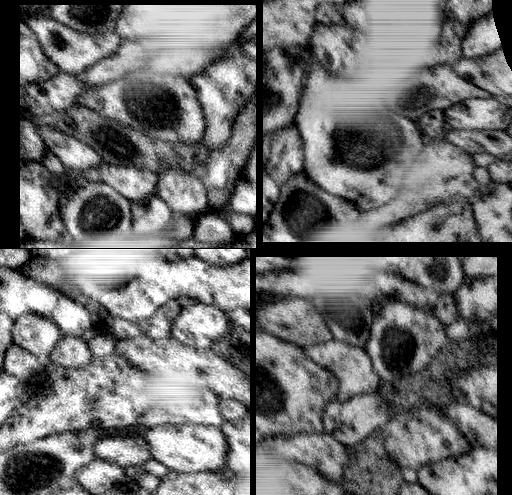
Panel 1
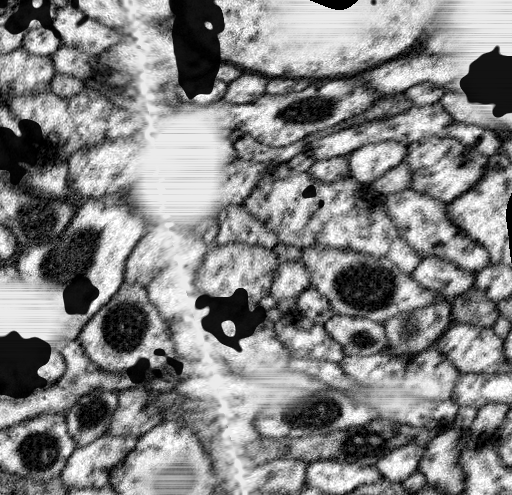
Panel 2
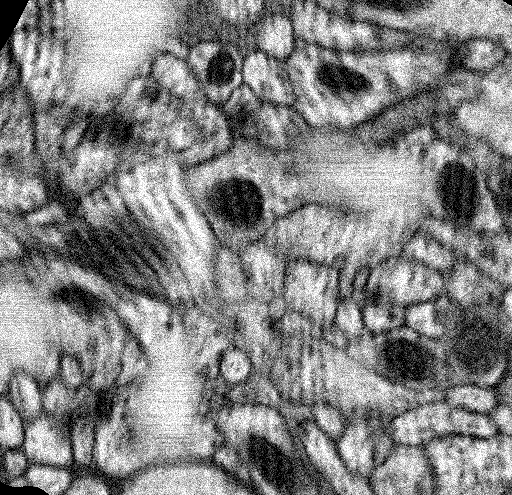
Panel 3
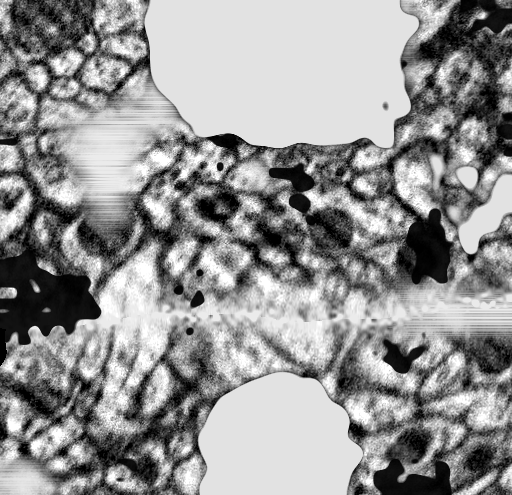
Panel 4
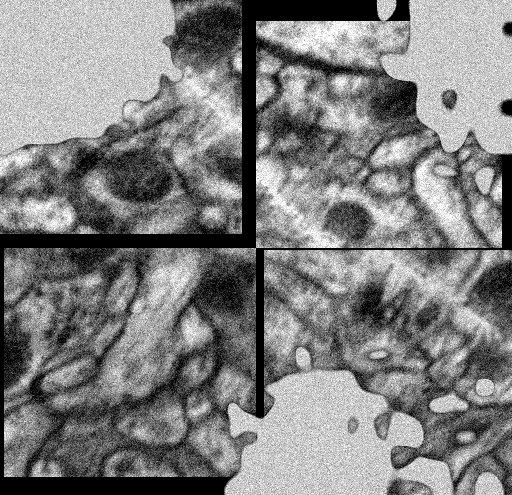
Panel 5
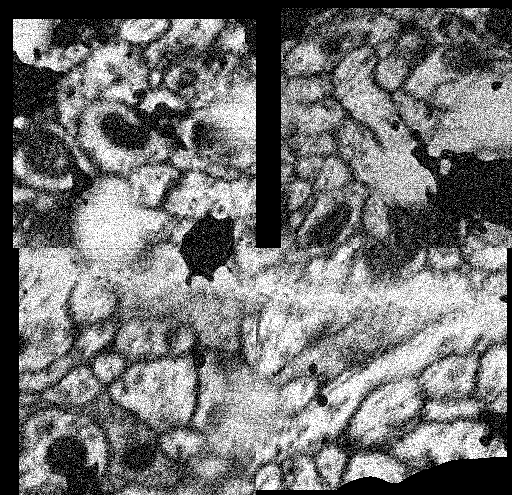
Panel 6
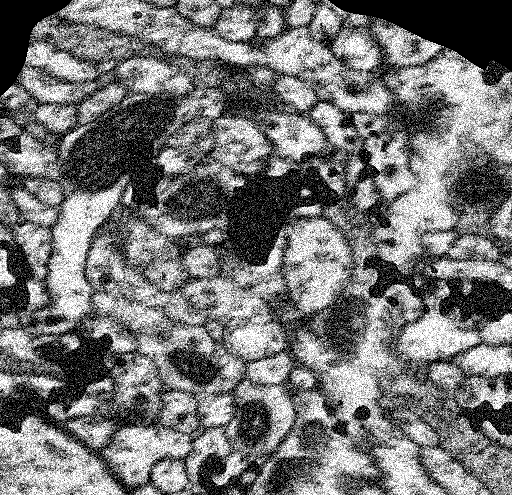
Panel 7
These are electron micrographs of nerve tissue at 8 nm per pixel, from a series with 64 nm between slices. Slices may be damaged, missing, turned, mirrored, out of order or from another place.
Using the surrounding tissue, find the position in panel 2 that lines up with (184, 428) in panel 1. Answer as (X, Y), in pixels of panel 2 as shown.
(245, 251)

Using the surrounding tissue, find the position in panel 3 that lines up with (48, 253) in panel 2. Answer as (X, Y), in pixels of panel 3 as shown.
(111, 229)

